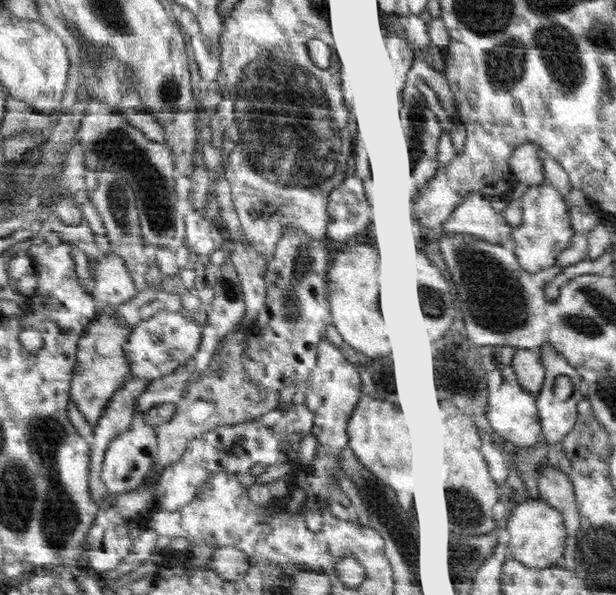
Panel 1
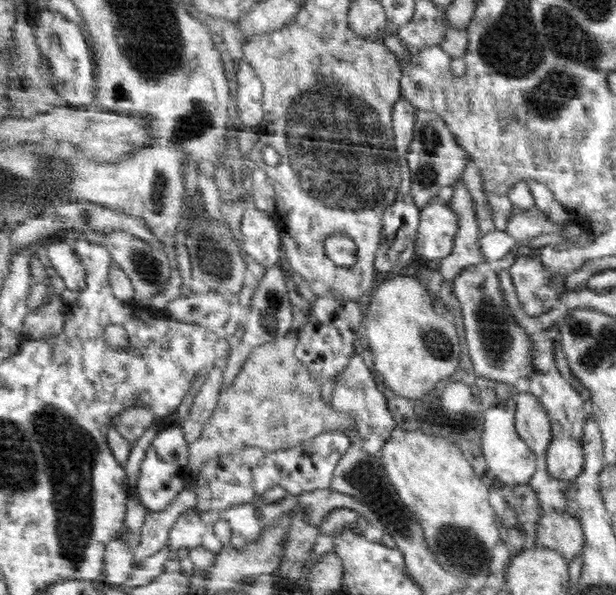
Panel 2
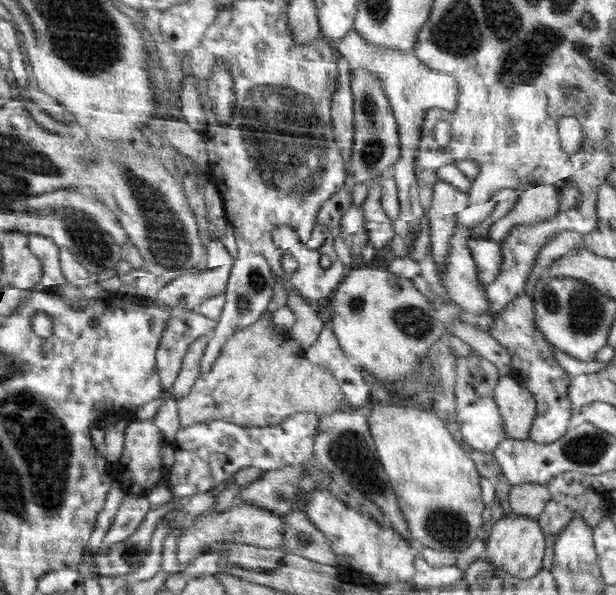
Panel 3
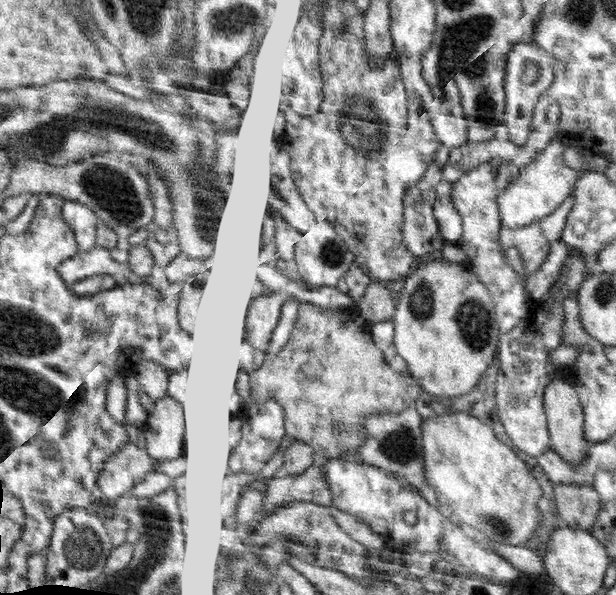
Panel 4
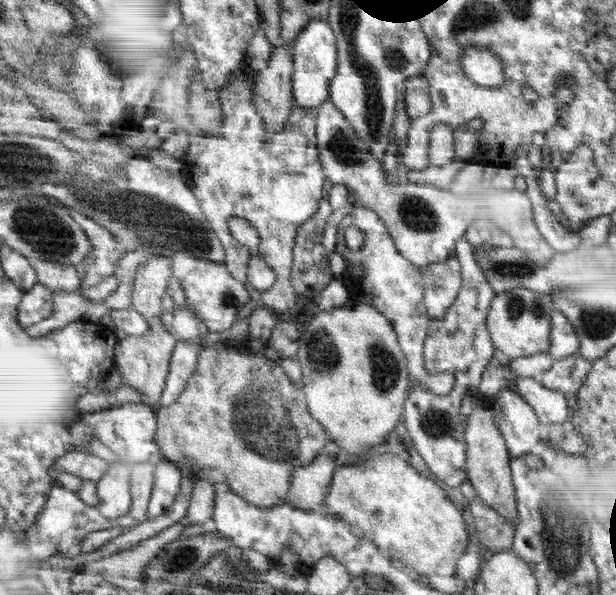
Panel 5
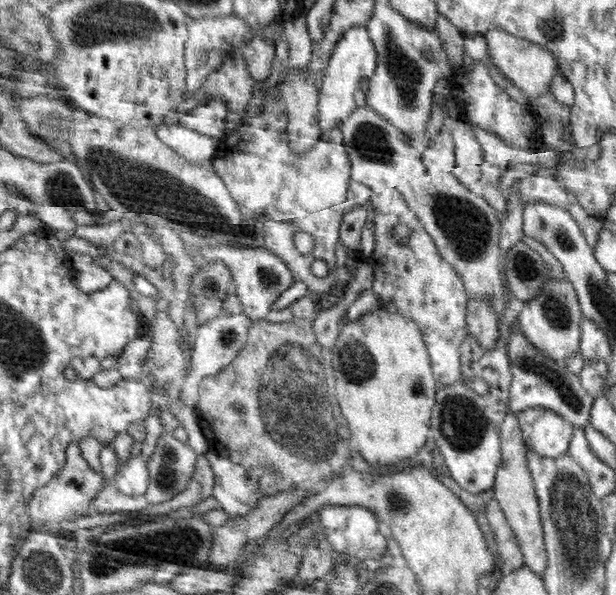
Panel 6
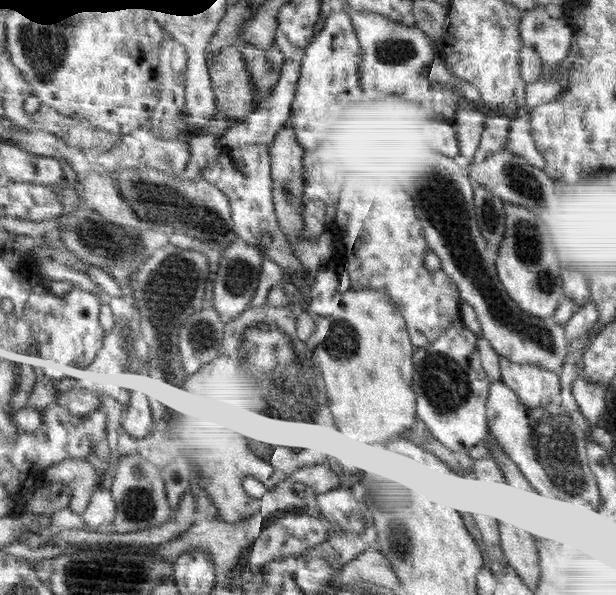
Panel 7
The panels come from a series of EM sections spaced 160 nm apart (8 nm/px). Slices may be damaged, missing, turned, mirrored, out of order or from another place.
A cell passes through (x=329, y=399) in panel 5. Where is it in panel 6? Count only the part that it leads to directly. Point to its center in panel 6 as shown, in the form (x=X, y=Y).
(x=384, y=381)

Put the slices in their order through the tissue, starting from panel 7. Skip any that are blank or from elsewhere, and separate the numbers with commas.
7, 6, 5, 4, 3, 2, 1

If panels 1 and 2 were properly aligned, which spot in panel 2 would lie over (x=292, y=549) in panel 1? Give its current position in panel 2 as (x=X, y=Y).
(x=308, y=572)

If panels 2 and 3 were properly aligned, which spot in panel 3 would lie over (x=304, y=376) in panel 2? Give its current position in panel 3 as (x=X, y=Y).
(x=273, y=355)

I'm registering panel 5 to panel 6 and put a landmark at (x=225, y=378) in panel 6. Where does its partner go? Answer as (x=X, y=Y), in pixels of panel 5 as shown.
(x=194, y=395)

